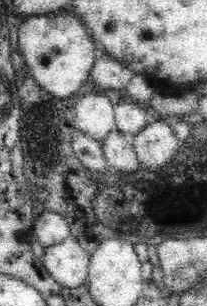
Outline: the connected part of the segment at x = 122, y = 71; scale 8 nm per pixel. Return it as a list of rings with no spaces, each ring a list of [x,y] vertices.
[[[99,51],[89,79],[95,81],[97,90],[108,93],[111,90],[121,91],[133,74],[134,71],[120,59],[106,51]]]

